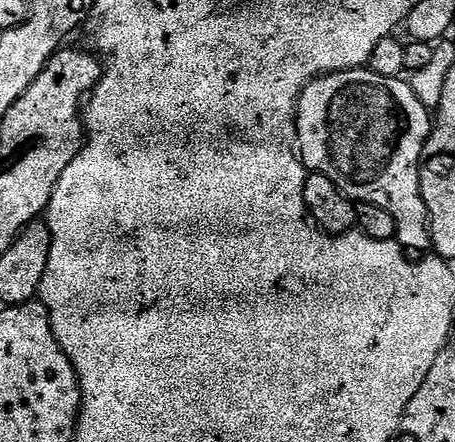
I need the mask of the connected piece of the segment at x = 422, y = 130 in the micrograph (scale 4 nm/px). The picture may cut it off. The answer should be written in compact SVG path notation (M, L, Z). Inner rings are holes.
M369 69L333 71L330 75L320 75L319 78L311 80L307 84L303 95L299 99L297 126L303 163L308 172L329 177L329 181L333 181L333 185L337 185L339 190L356 204L381 205L381 209L385 209L385 213L389 213L395 218L398 242L402 243L408 252L423 251L419 253L427 253L432 250L431 226L429 225L429 217L425 209L425 201L421 197L421 185L419 184L419 165L423 162L423 150L427 144L427 138L431 136L433 130L433 115L429 108L418 100L417 94L414 93L410 82L406 78L381 77Z

